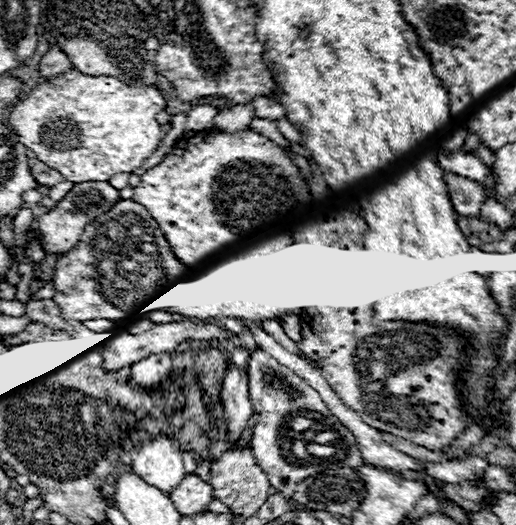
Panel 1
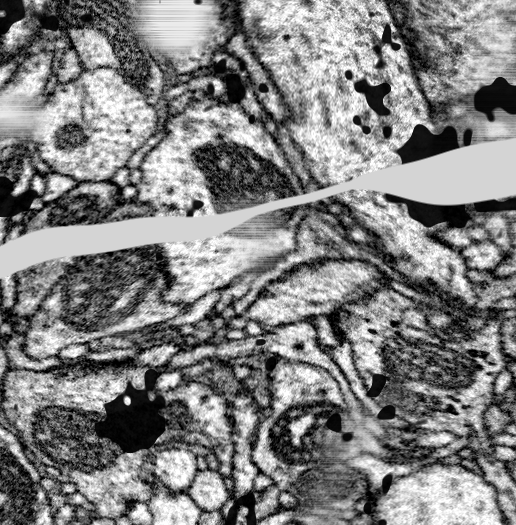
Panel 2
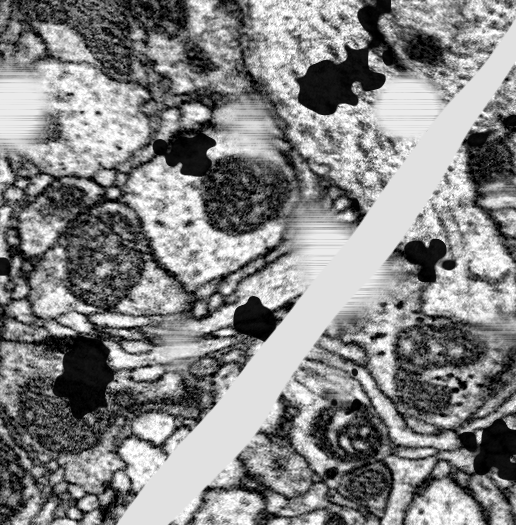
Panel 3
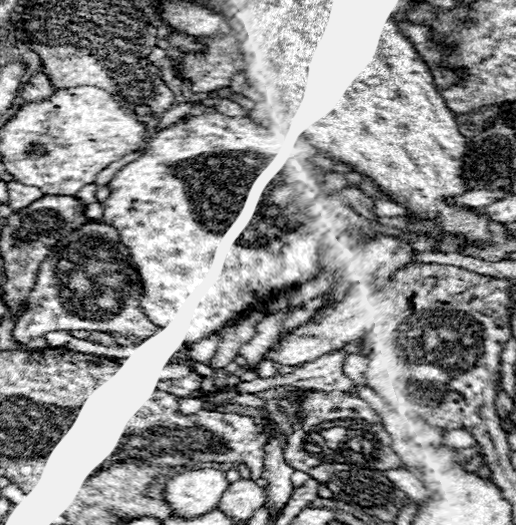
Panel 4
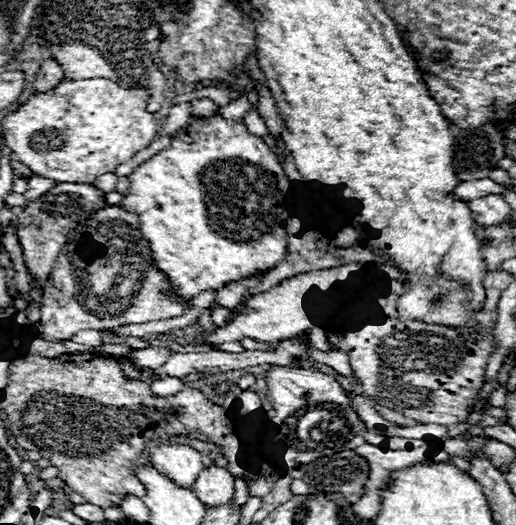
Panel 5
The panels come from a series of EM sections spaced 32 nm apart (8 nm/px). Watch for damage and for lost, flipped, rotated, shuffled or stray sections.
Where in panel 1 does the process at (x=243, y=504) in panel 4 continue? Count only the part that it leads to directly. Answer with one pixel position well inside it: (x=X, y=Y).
(x=193, y=498)

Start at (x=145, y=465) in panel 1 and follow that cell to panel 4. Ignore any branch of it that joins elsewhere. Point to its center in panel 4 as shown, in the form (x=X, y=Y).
(x=196, y=493)

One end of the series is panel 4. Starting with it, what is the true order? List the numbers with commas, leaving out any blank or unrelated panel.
4, 2, 5, 3, 1

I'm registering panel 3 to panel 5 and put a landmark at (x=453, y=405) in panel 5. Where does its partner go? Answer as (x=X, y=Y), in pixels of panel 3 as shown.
(x=467, y=407)

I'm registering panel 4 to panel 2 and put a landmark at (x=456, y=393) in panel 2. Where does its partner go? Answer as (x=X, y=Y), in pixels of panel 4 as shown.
(x=465, y=373)

